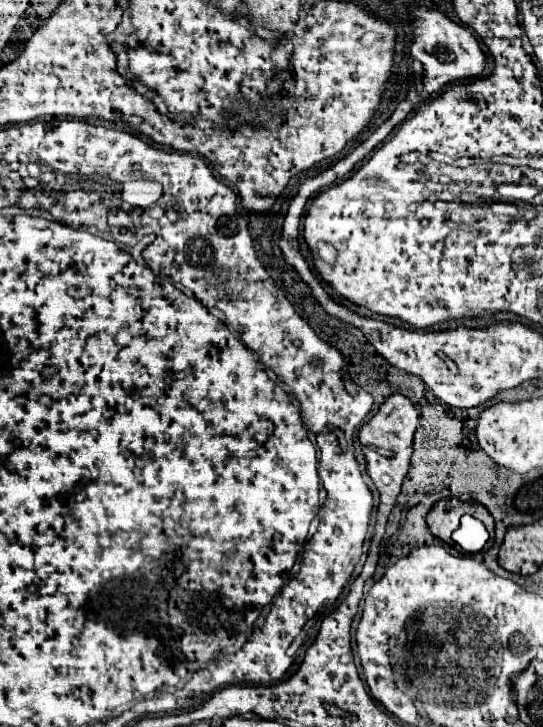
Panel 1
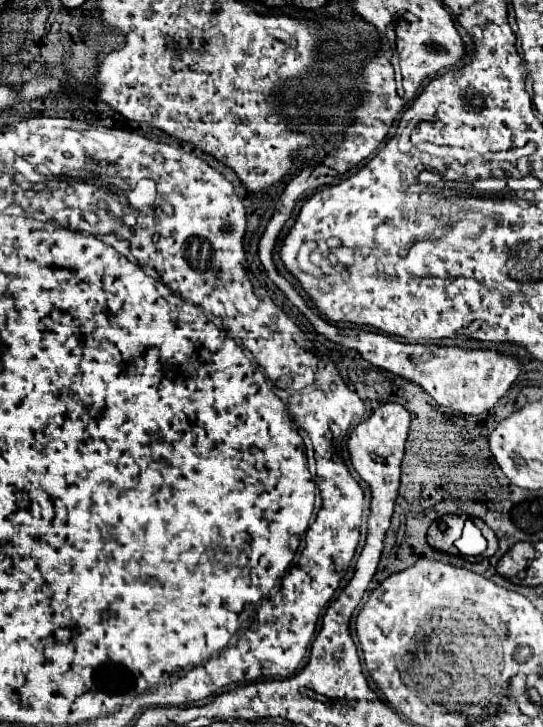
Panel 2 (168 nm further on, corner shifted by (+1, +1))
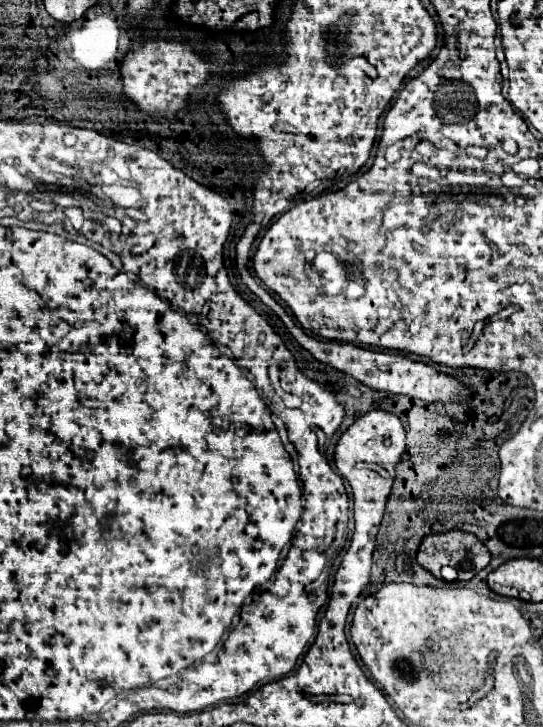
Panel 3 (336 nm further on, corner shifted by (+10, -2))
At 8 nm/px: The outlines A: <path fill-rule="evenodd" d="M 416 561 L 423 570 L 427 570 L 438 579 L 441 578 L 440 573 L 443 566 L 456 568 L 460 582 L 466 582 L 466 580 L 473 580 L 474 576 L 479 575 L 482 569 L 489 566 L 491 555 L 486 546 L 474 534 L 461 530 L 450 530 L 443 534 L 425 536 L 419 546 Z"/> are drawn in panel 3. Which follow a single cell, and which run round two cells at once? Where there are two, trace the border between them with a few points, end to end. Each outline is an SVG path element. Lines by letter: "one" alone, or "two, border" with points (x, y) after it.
A: one

